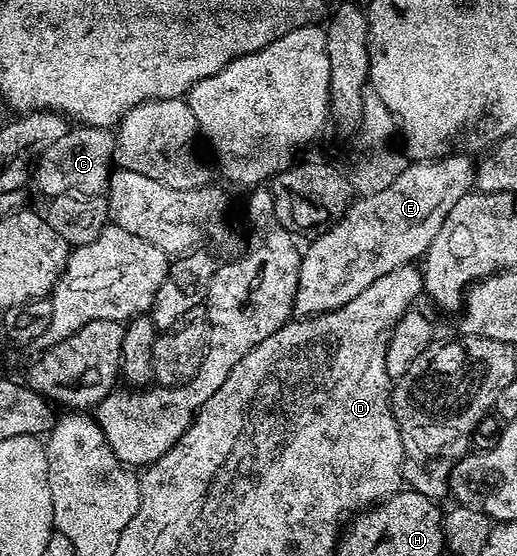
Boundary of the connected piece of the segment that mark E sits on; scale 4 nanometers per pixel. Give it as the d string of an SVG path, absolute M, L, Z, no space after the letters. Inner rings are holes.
M454 153L436 160L413 161L385 190L355 199L345 214L329 230L315 237L309 243L311 245L302 252L294 299L295 315L305 318L338 309L362 294L372 282L384 274L413 263L417 261L416 258L421 259L452 208L460 202L460 198L473 191L477 173L477 165L473 160L475 159L469 153Z

